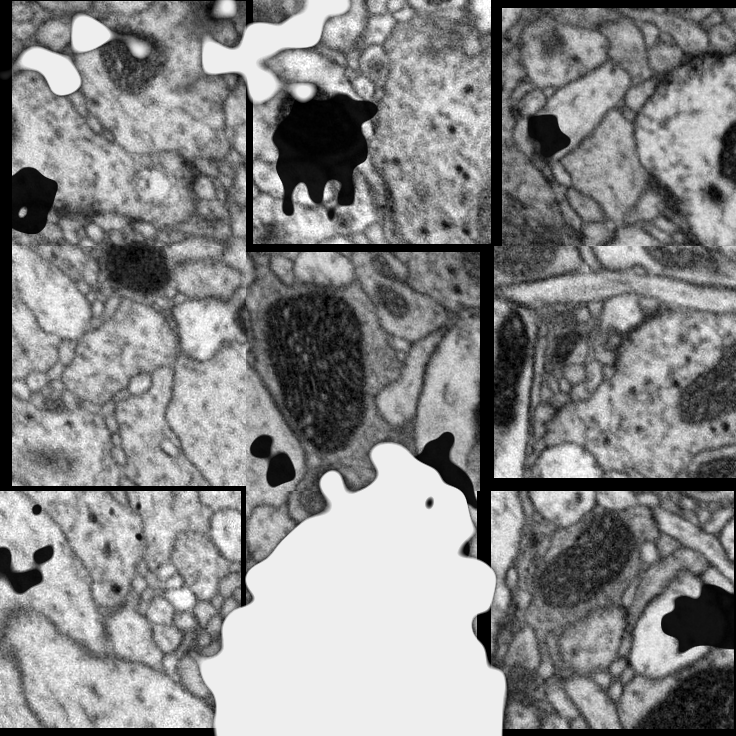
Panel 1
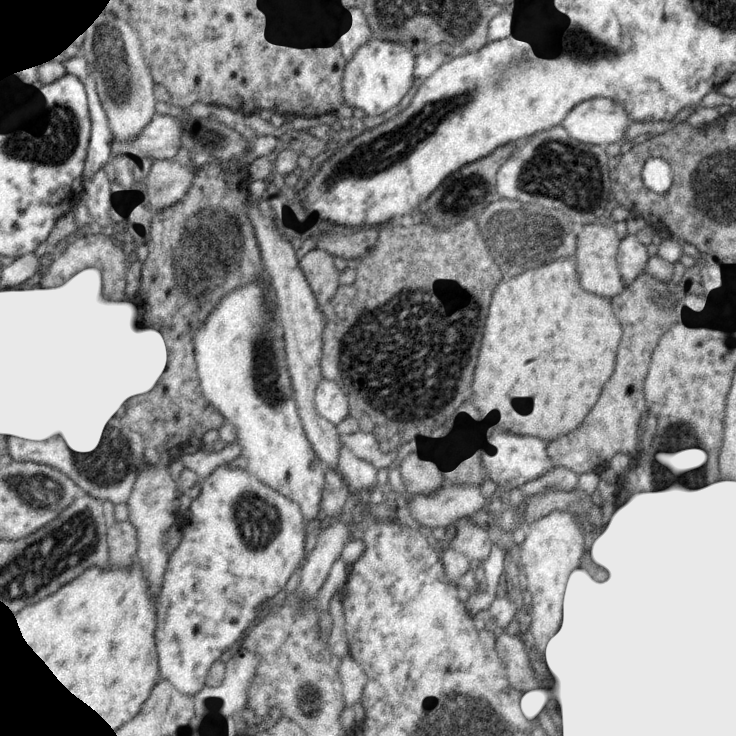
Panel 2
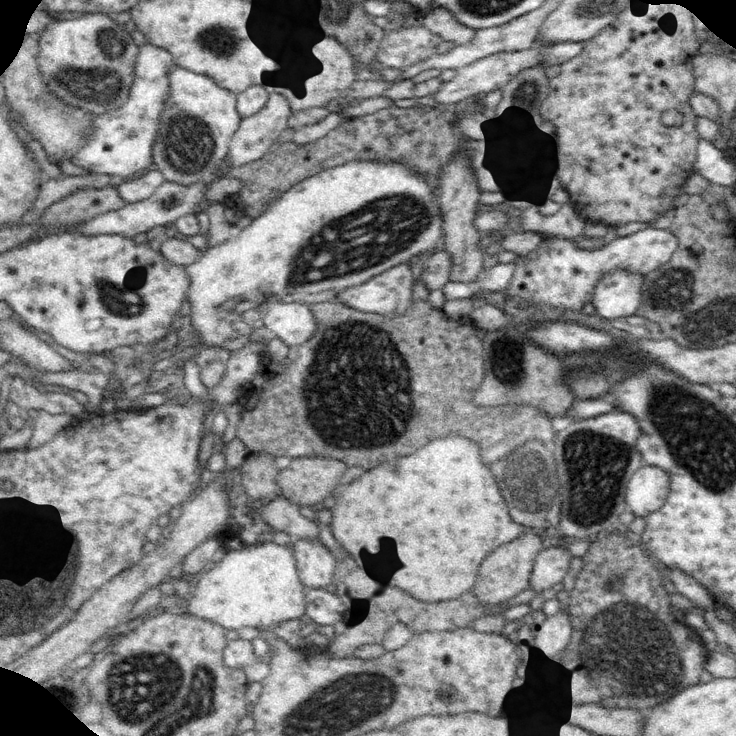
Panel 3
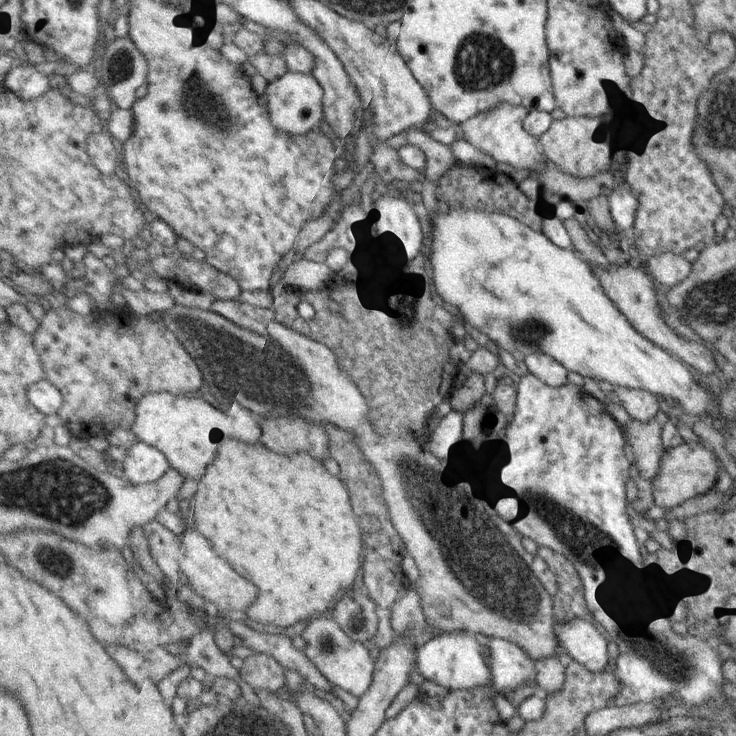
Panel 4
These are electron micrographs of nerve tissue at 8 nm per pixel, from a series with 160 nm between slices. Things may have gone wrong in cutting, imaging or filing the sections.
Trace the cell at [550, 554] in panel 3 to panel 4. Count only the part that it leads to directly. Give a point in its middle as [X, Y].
[347, 664]

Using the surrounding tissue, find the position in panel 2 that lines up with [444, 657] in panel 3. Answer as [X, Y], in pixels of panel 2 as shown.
[680, 360]

